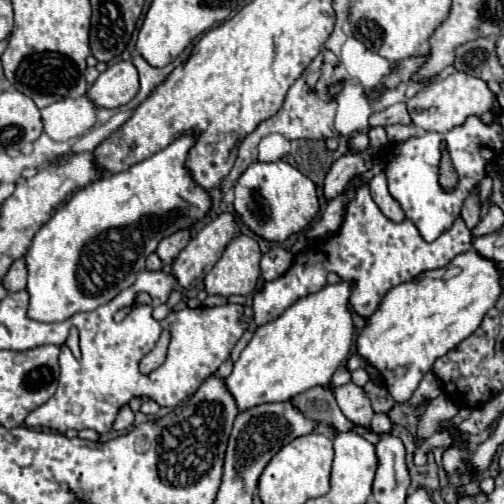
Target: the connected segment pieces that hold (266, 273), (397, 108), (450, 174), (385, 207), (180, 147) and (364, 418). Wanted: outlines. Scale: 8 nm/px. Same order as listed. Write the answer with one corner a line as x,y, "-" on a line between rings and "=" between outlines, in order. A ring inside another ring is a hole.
272,247
268,253
262,255
262,277
266,281
274,281
278,279
282,273
286,273
286,269
290,269
292,265
292,253
282,249
282,247
=
396,103
396,105
390,105
378,113
374,113
370,117
370,125
382,125
382,127
388,127
388,125
394,125
394,123
412,123
410,121
410,115
406,111
406,103
=
442,145
442,157
440,161
440,179
439,183
446,191
453,191
458,182
458,175
452,166
451,159
446,151
446,147
=
378,173
378,175
370,181
370,193
372,193
372,199
374,199
374,203
378,205
378,209
384,213
384,217
388,217
388,219
394,221
394,223
404,221
404,211
400,209
398,201
392,199
392,195
388,193
384,173
=
182,135
176,141
172,141
166,149
132,165
128,171
92,181
88,187
74,193
72,199
66,201
50,217
50,221
34,235
32,245
24,255
28,269
26,291
30,295
30,319
64,321
74,313
94,311
96,307
110,303
120,291
134,283
136,273
144,269
148,253
156,251
158,243
164,237
180,229
190,229
198,219
202,219
208,213
208,193
190,179
184,167
184,161
194,141
194,135
=
348,383
344,387
334,389
334,397
338,401
338,407
344,411
348,421
360,427
370,427
372,419
372,405
370,399
366,397
364,389
356,387
354,383

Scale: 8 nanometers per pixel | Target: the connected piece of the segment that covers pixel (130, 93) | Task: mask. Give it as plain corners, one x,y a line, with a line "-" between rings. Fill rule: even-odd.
120,61
110,65
92,83
88,97
106,109
116,109
126,105
138,93
138,71
132,61

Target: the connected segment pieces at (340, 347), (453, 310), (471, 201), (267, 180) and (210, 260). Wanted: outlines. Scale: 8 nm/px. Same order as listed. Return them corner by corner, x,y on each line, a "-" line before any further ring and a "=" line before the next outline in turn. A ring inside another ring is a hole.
352,281
324,285
318,293
298,299
278,319
254,331
254,337
234,363
234,371
224,379
240,411
262,403
288,401
306,389
330,383
334,371
346,361
356,333
348,309
350,295
=
476,251
462,253
454,261
450,261
446,267
426,271
424,281
420,279
418,283
408,281
390,289
382,299
382,303
378,305
378,309
374,311
374,315
370,315
366,319
366,325
360,329
356,339
356,353
378,371
386,389
392,393
394,401
404,403
410,399
420,379
432,369
434,361
446,355
450,349
454,349
458,343
462,343
466,337
470,337
478,329
478,325
482,323
482,317
486,315
488,309
494,307
500,293
502,293
500,271
496,269
496,265
488,259
482,259
=
474,191
466,203
464,203
464,209
462,209
462,219
466,221
466,227
468,229
474,229
474,225
478,225
480,221
480,201
478,201
478,191
=
284,161
252,163
240,175
234,195
234,213
238,213
240,223
266,241
286,241
304,231
320,211
316,185
=
222,213
202,231
198,231
172,261
170,275
178,281
178,287
194,289
198,283
202,283
206,273
224,253
234,233
236,227
234,227
234,217
230,213

